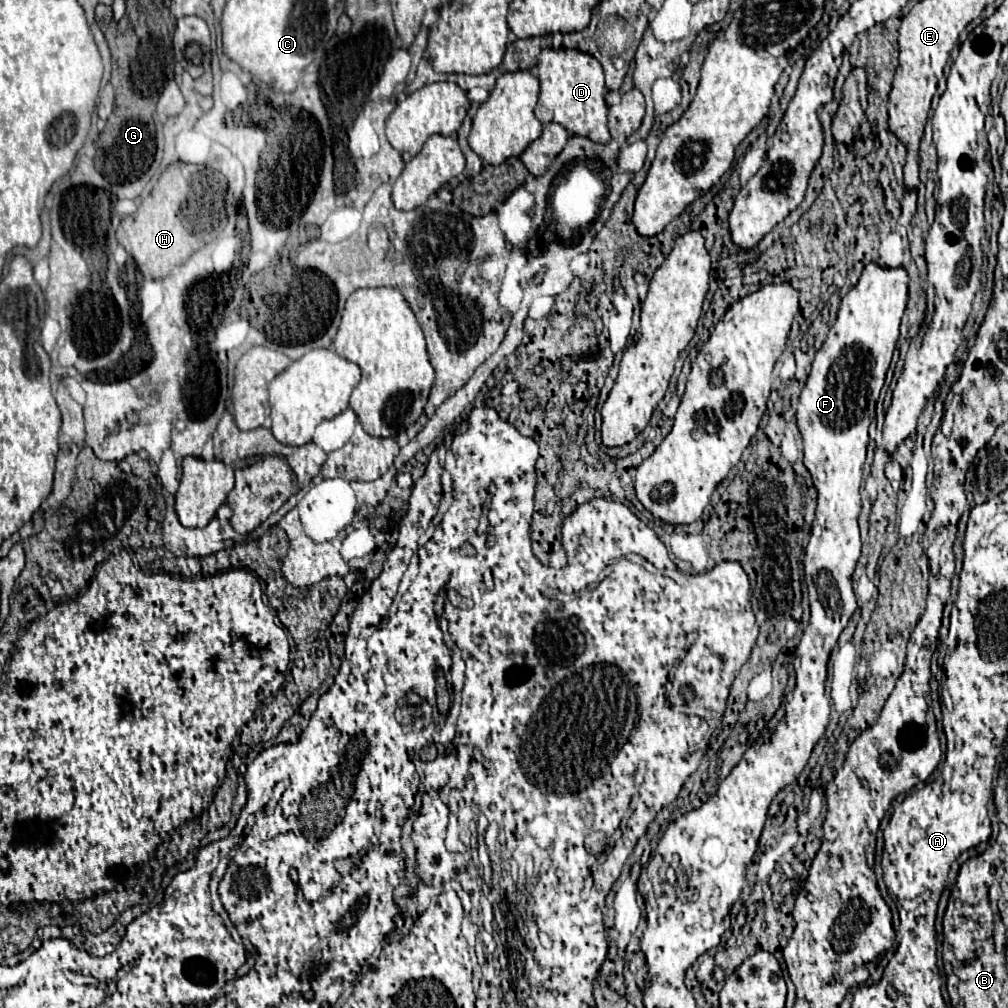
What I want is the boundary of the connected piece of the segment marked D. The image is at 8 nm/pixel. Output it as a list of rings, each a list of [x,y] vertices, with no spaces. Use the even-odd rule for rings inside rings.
[[[542,50],[538,56],[538,80],[540,96],[536,106],[536,118],[542,124],[558,122],[574,136],[592,138],[592,142],[606,144],[610,140],[608,132],[608,106],[606,106],[606,84],[604,70],[600,62],[580,50]]]

